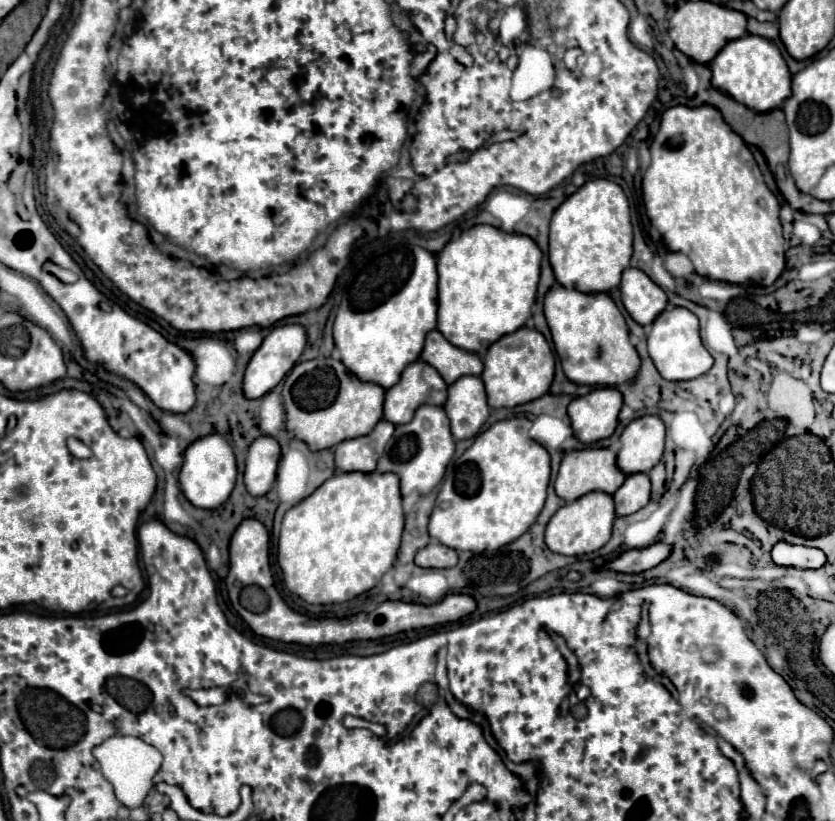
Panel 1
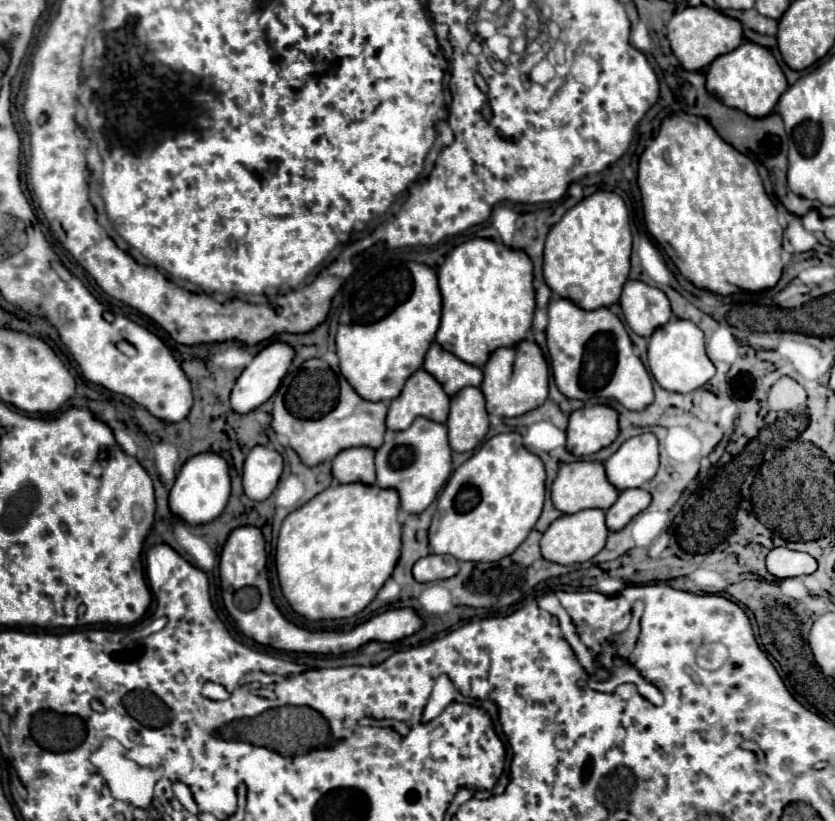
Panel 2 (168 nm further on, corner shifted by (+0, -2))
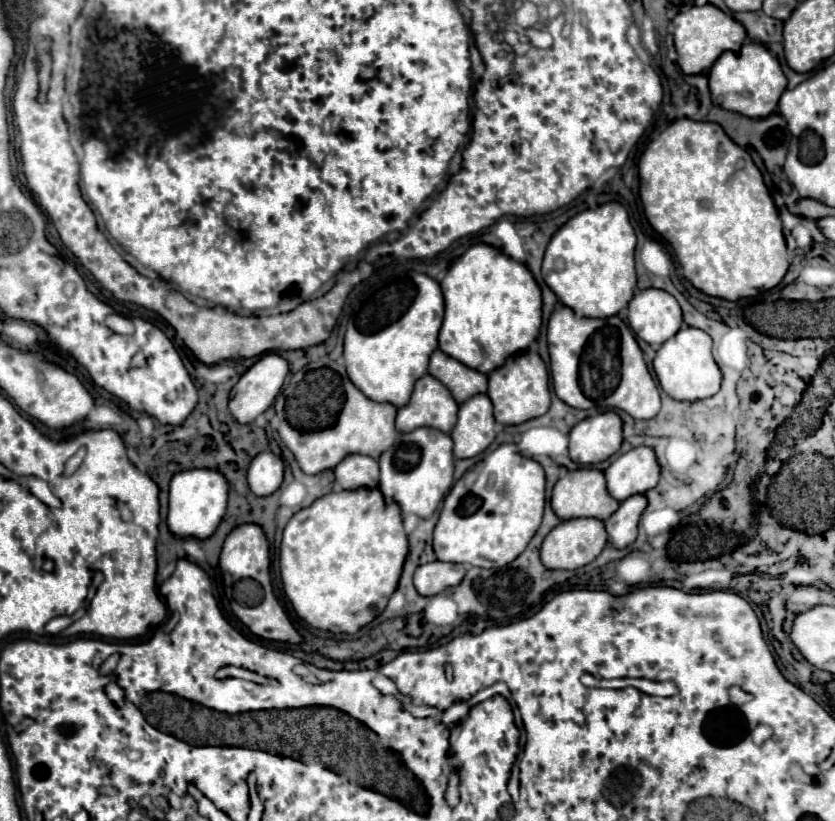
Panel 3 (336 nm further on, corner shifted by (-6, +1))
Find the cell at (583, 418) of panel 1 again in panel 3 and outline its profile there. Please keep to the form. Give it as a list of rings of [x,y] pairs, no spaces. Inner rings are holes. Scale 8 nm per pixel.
[[[601,412],[581,420],[569,434],[569,458],[577,464],[597,464],[613,456],[623,442],[621,418]]]

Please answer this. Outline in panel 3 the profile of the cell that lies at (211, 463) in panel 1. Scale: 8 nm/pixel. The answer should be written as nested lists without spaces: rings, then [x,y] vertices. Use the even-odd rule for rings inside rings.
[[[195,468],[175,474],[169,490],[169,516],[167,516],[167,526],[171,534],[175,538],[195,538],[195,540],[209,538],[225,514],[227,490],[229,490],[227,480],[215,470]]]

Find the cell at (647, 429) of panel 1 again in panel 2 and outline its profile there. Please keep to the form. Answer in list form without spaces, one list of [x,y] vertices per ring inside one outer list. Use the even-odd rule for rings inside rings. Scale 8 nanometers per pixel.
[[[653,433],[627,439],[615,455],[605,461],[609,481],[619,489],[647,487],[659,469],[659,445]]]

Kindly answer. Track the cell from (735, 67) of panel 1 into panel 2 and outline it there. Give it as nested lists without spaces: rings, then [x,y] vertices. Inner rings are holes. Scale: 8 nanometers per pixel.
[[[743,41],[731,53],[717,57],[717,61],[713,61],[713,65],[709,65],[707,69],[707,91],[727,107],[745,111],[751,117],[771,115],[777,107],[781,93],[785,93],[785,89],[787,89],[787,79],[777,59],[771,55],[769,49],[753,41]]]

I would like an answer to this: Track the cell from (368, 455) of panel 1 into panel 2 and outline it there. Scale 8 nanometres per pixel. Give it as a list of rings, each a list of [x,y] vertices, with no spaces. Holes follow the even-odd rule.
[[[369,447],[343,449],[333,459],[333,477],[339,483],[375,483],[375,451]]]

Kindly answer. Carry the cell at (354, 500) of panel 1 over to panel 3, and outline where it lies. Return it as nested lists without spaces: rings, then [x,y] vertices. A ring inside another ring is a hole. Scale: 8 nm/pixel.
[[[341,490],[317,498],[311,506],[291,516],[283,530],[279,568],[283,590],[291,600],[297,616],[311,628],[333,634],[357,634],[365,624],[375,620],[387,606],[399,584],[407,556],[407,534],[397,506],[387,506],[379,490]]]

